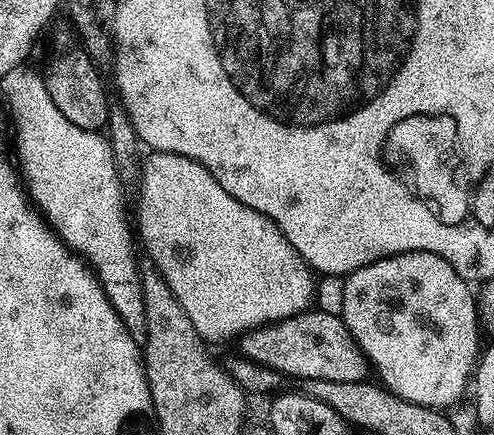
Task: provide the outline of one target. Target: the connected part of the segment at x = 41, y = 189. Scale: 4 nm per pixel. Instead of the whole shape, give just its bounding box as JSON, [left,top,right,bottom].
[19,66,145,342]

